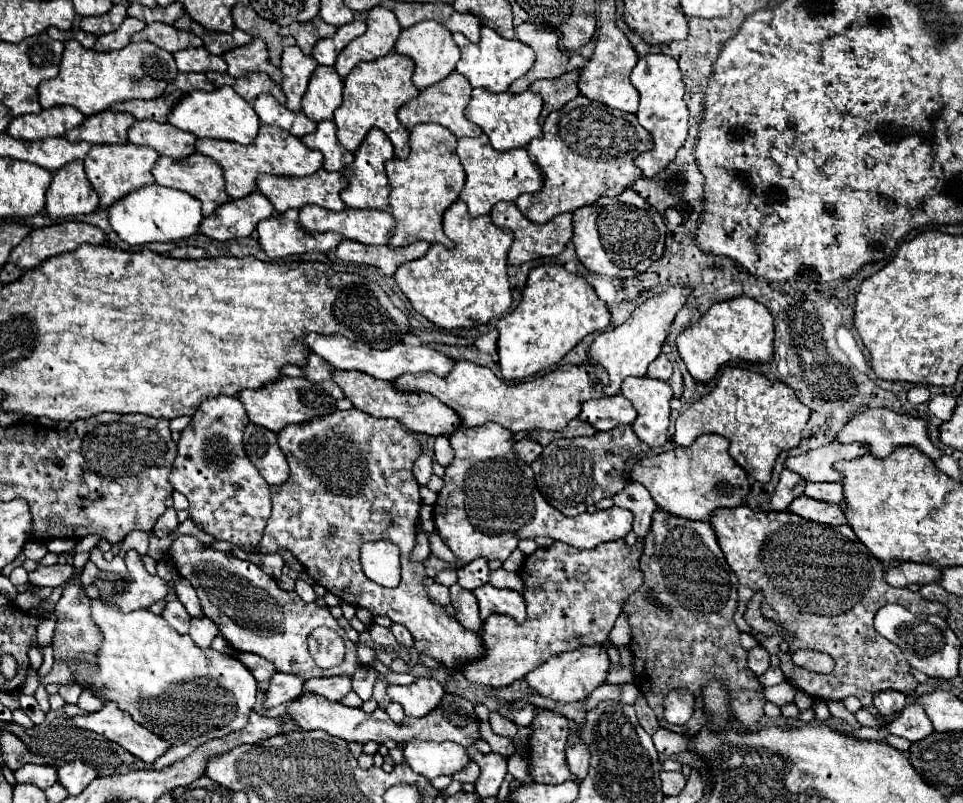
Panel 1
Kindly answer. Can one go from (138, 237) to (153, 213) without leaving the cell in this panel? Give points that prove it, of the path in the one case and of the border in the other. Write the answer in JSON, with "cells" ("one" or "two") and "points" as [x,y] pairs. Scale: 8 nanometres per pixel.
{"cells":"one","points":[[148,220]]}

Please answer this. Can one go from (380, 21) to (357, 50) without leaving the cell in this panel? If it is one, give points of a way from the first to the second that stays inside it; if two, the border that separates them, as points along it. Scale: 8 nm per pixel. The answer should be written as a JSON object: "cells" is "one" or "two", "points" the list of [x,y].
{"cells":"one","points":[[363,40],[356,45]]}

